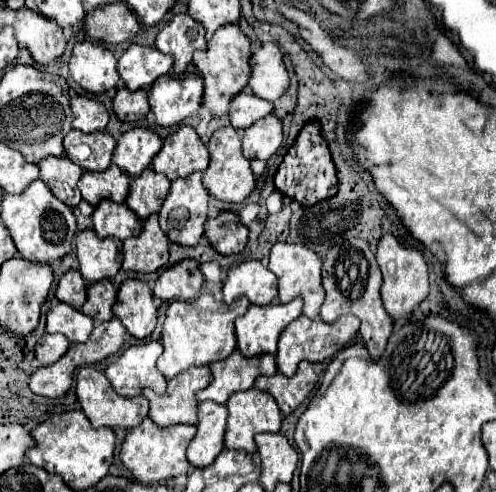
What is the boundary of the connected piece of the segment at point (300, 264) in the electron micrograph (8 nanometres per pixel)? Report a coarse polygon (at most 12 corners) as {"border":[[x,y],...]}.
{"border":[[277,242],[269,270],[279,302],[303,298],[303,314],[319,318],[325,292],[321,258],[303,244]]}

